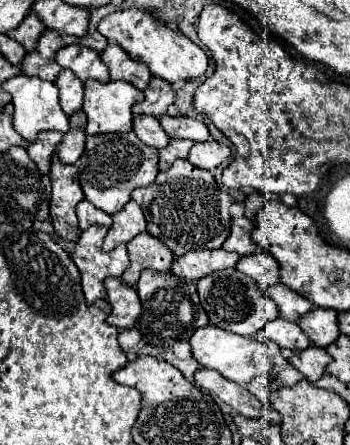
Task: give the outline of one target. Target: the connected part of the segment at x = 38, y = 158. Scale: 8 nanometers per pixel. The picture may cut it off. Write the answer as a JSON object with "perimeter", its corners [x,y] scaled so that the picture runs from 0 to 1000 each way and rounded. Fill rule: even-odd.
{"perimeter":[[[117,297],[106,301],[106,315],[100,319],[83,319],[77,328],[77,342],[89,351],[89,360],[106,369],[106,378],[123,387],[123,391],[140,391],[140,369],[146,369],[146,346],[157,342],[157,328],[169,324],[174,315],[174,297]]]}

